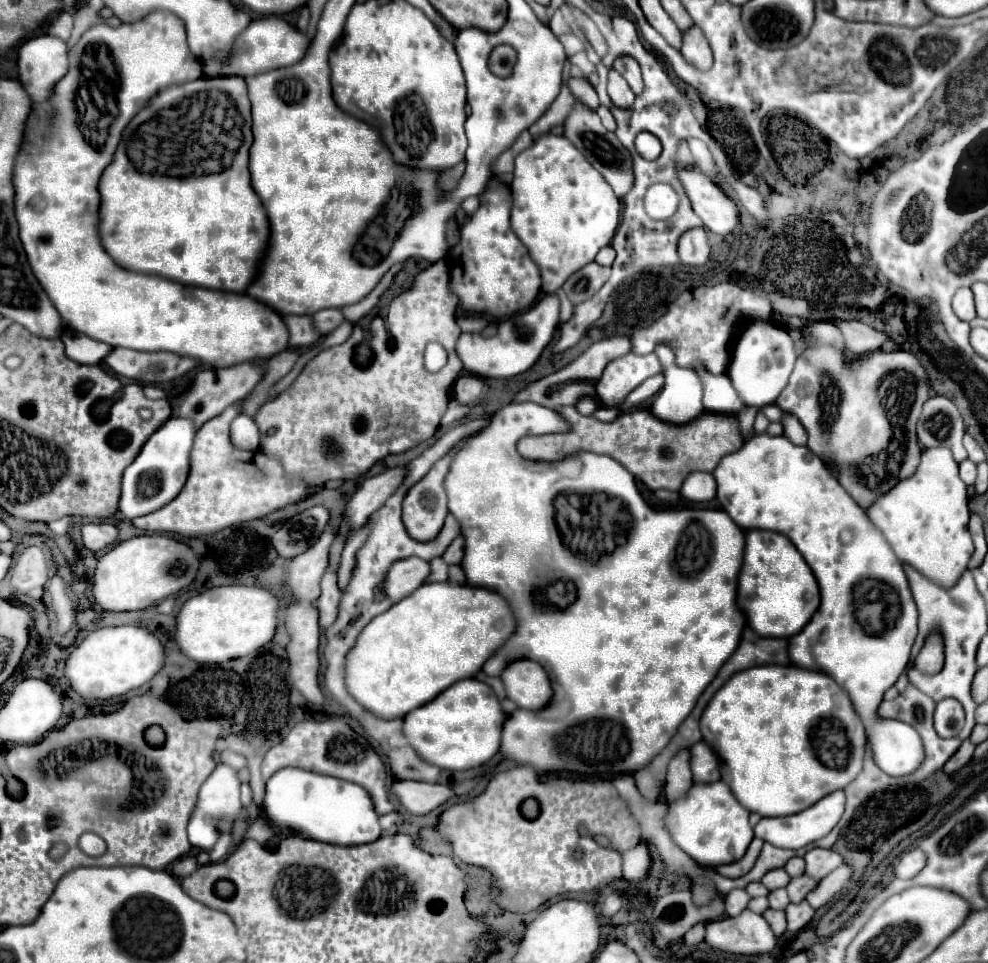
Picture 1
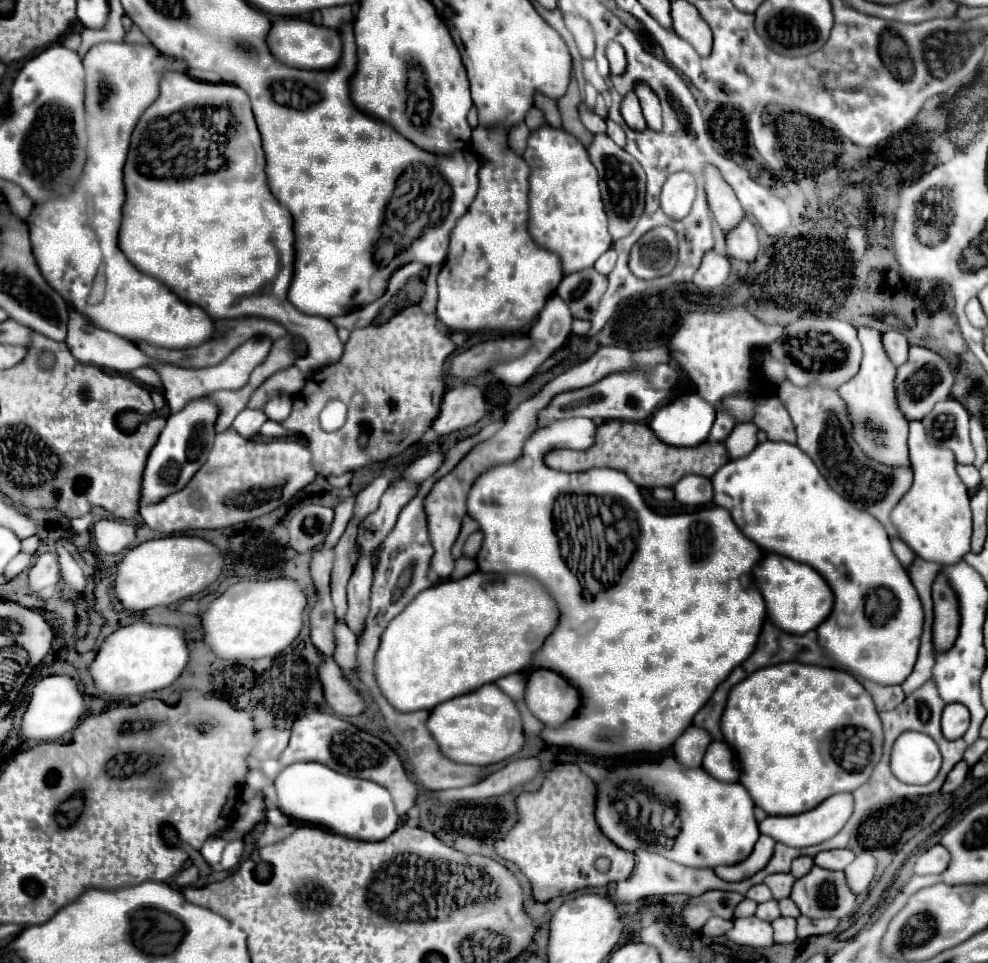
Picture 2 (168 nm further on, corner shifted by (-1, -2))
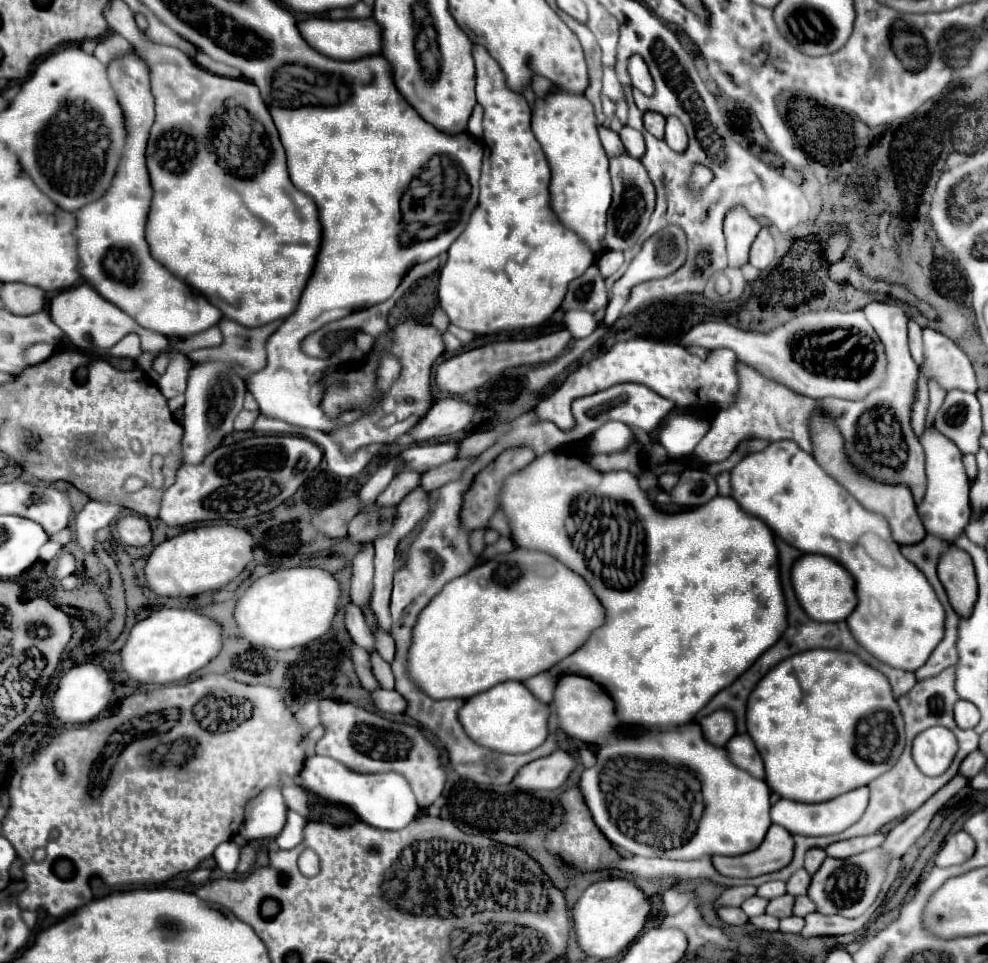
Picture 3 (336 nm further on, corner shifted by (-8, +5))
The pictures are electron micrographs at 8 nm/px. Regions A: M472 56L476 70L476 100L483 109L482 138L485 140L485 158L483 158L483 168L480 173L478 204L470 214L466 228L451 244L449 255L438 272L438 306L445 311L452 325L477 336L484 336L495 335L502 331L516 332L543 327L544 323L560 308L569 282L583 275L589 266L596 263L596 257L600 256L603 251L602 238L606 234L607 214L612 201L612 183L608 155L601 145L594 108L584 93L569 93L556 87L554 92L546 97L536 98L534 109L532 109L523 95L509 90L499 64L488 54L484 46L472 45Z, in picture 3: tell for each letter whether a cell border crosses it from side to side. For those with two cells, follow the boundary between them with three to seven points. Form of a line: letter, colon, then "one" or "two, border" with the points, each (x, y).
A: two, border (532, 109), (530, 127), (544, 153), (550, 174), (548, 205), (558, 221), (596, 256)

